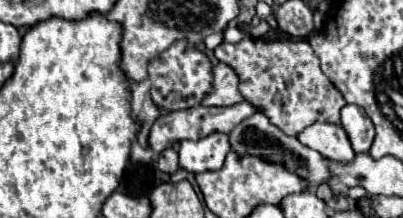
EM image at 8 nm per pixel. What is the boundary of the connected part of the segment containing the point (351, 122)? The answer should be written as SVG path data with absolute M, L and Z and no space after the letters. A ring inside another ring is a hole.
M345 105L341 109L341 125L347 131L353 151L355 153L369 153L369 147L375 139L375 129L371 125L371 119L359 105Z

